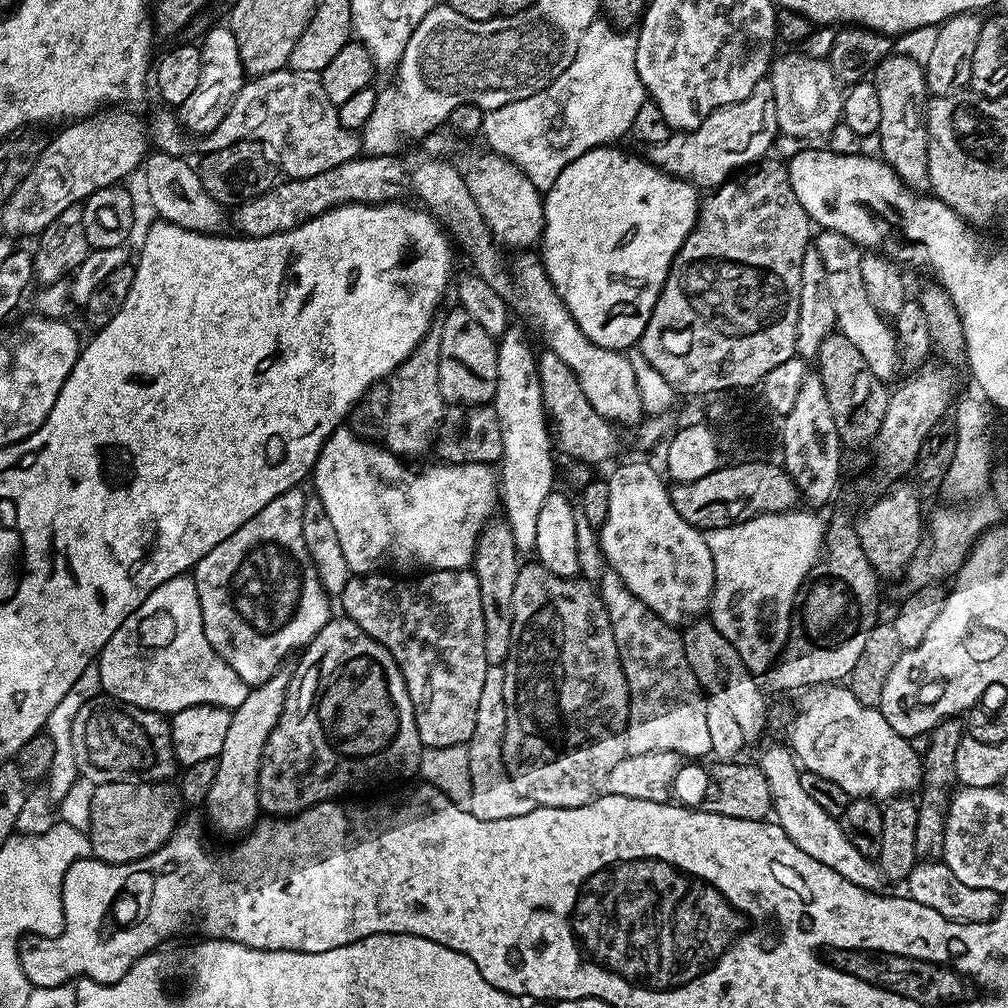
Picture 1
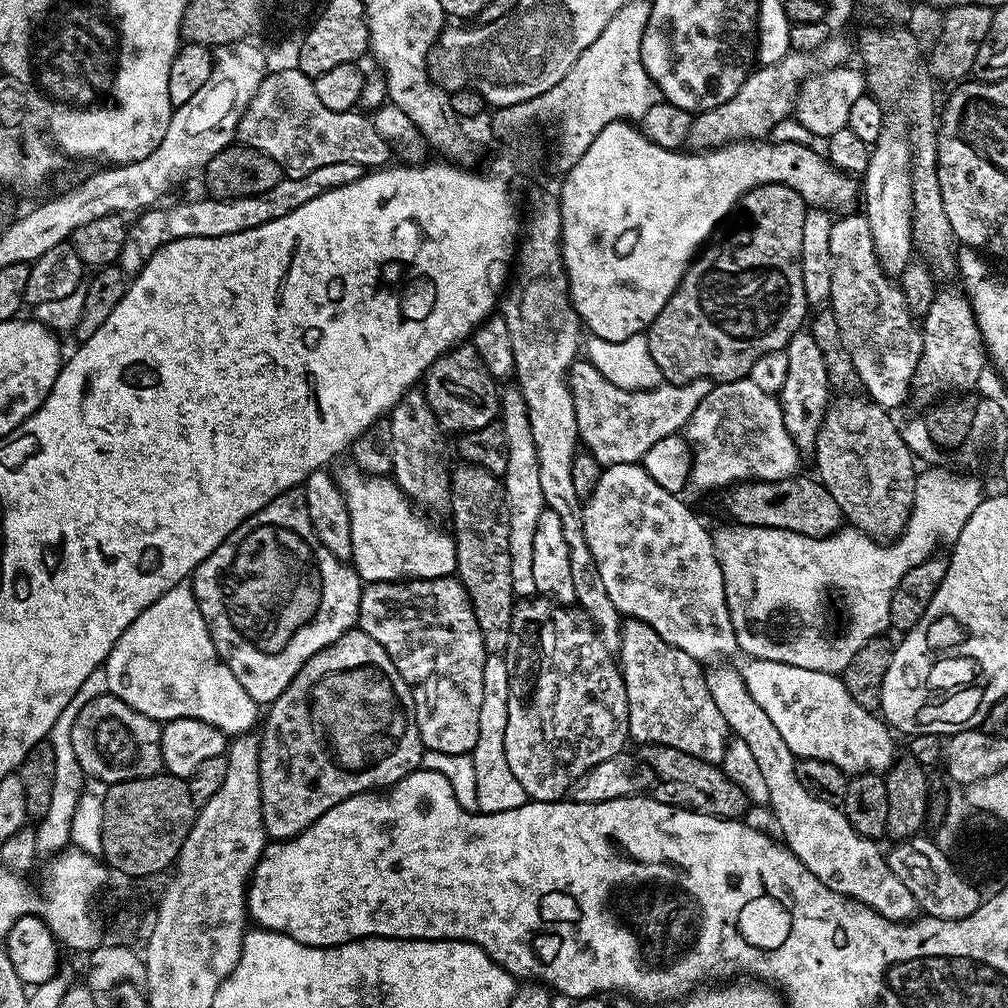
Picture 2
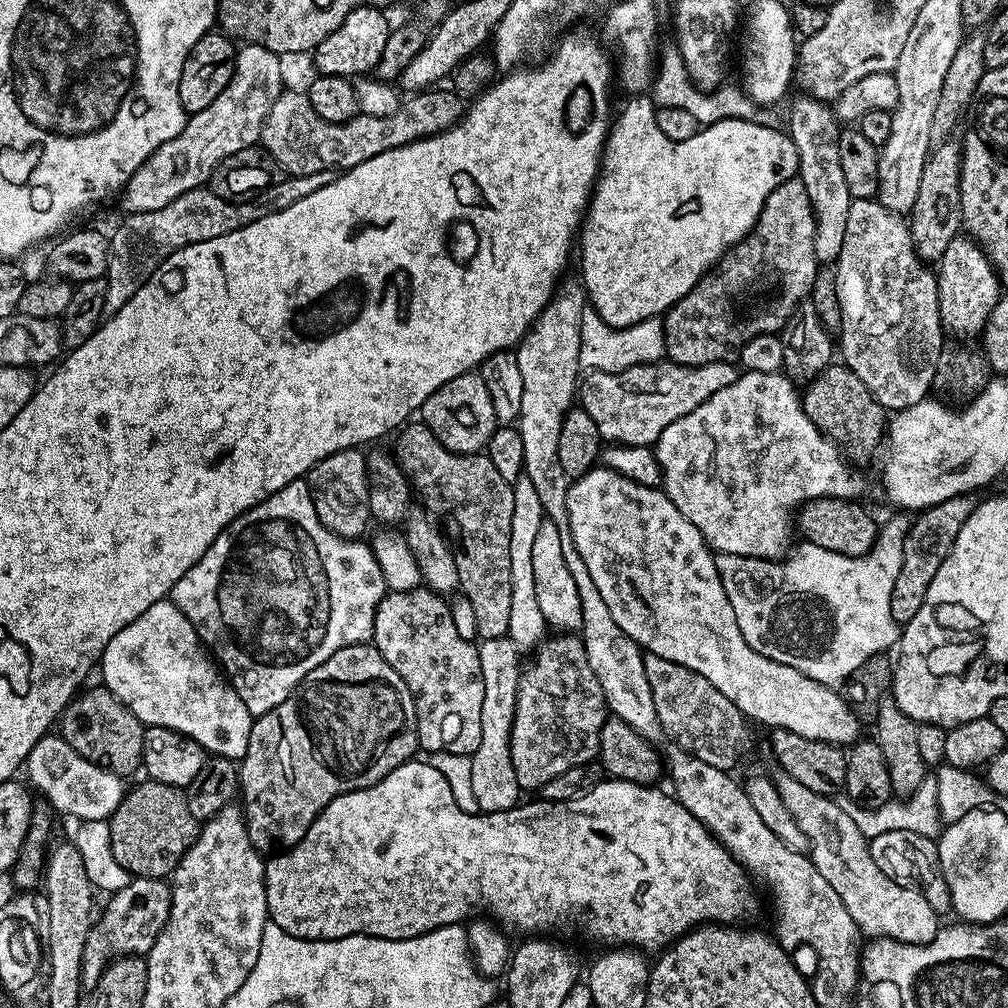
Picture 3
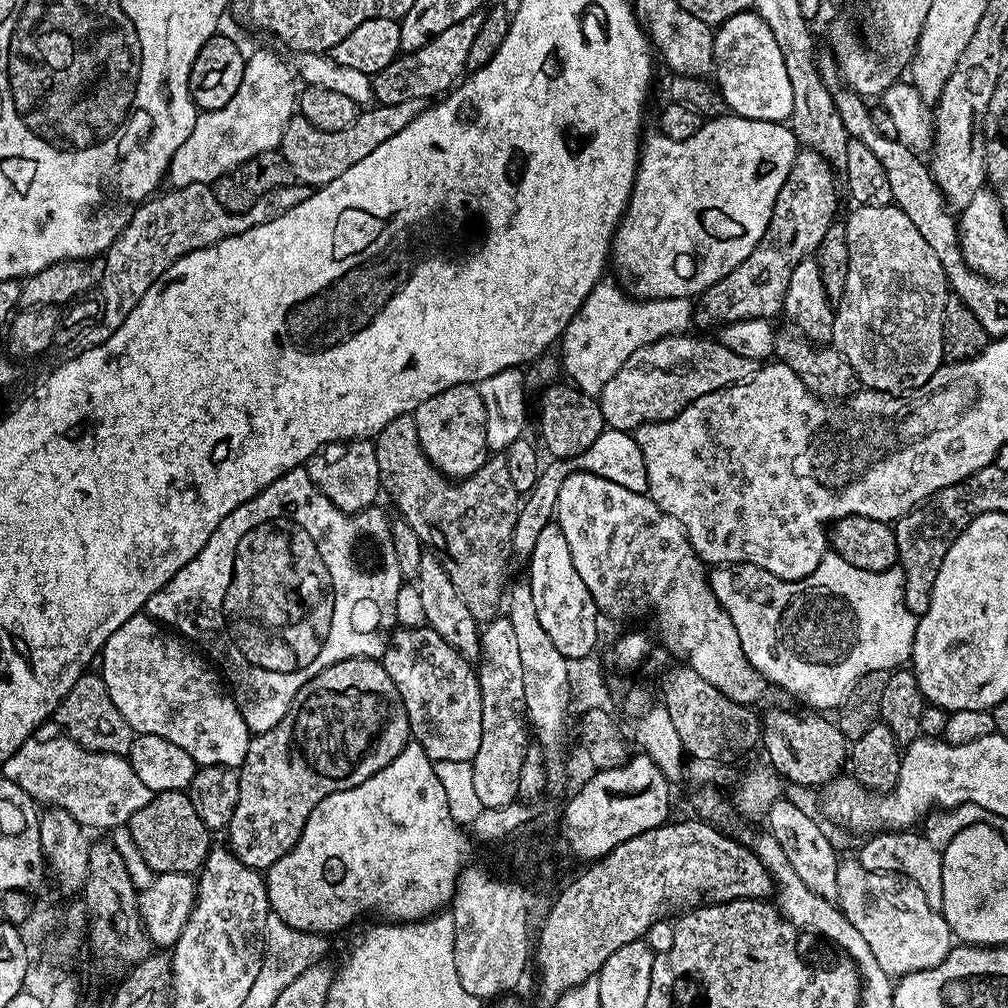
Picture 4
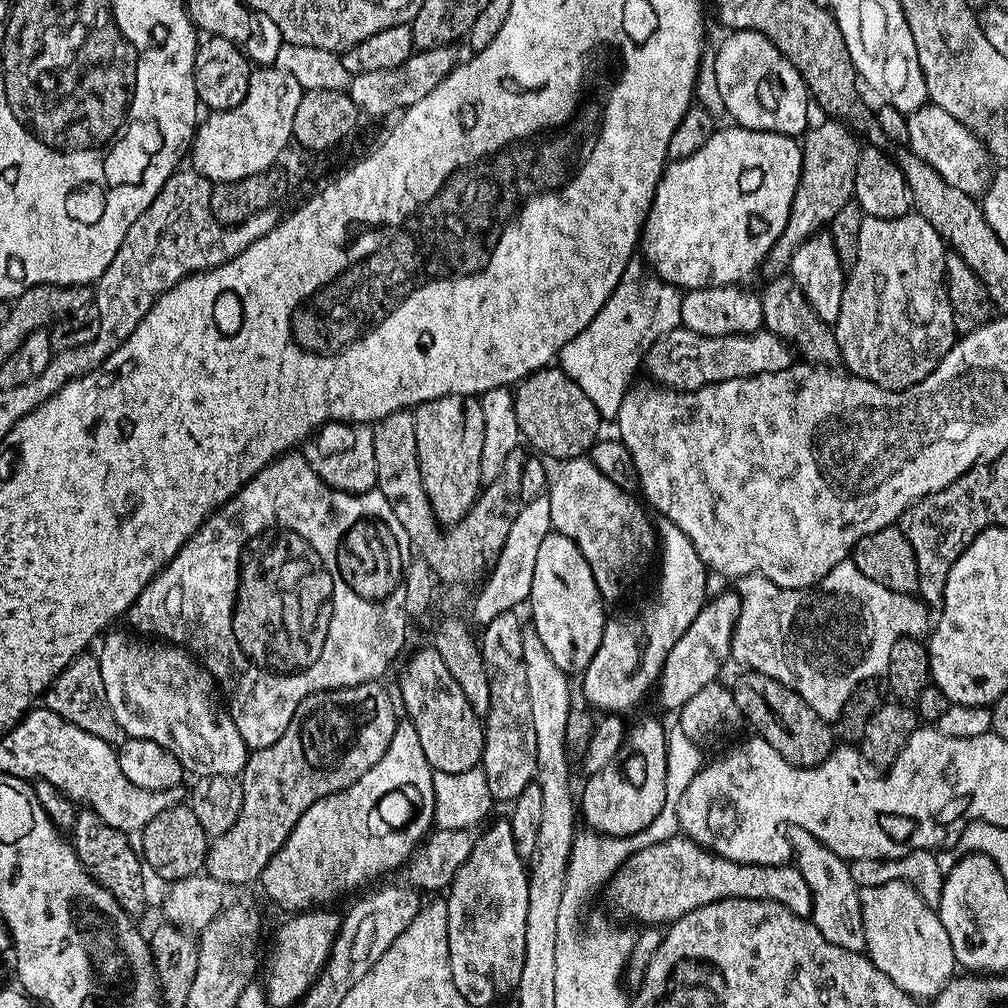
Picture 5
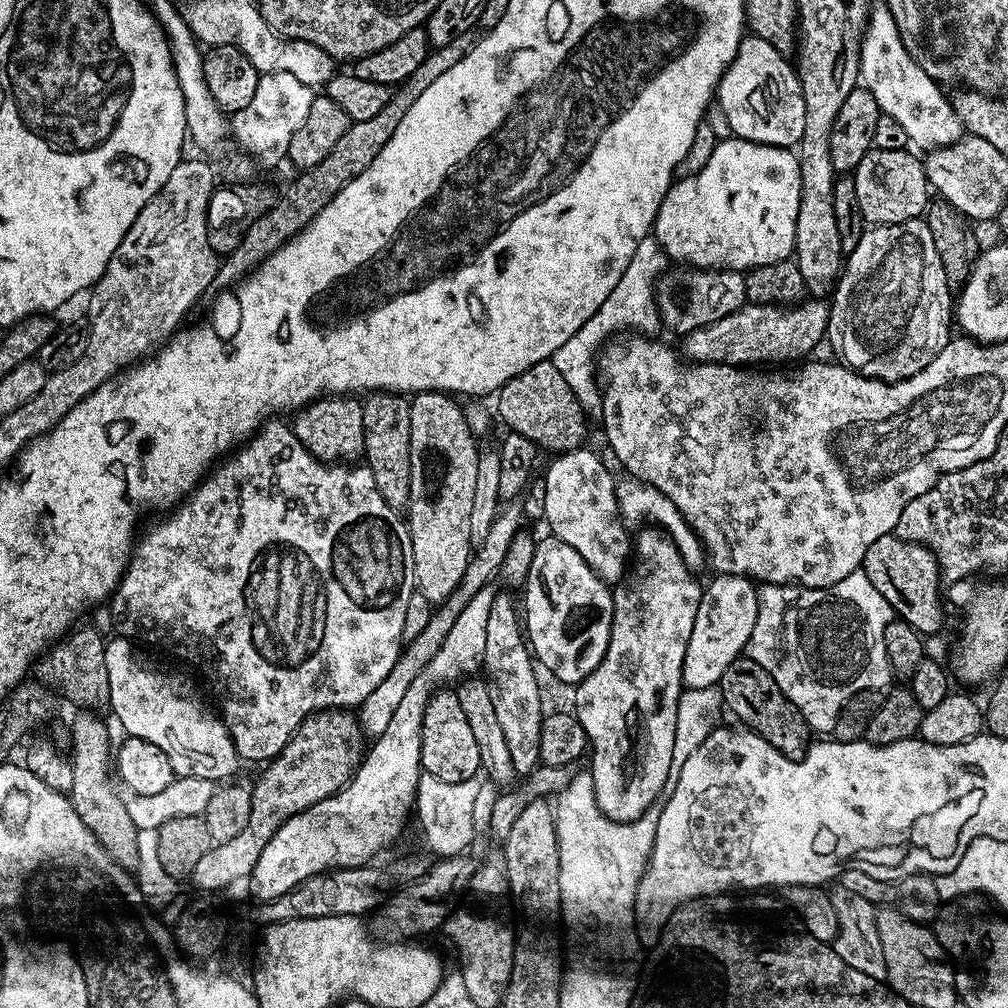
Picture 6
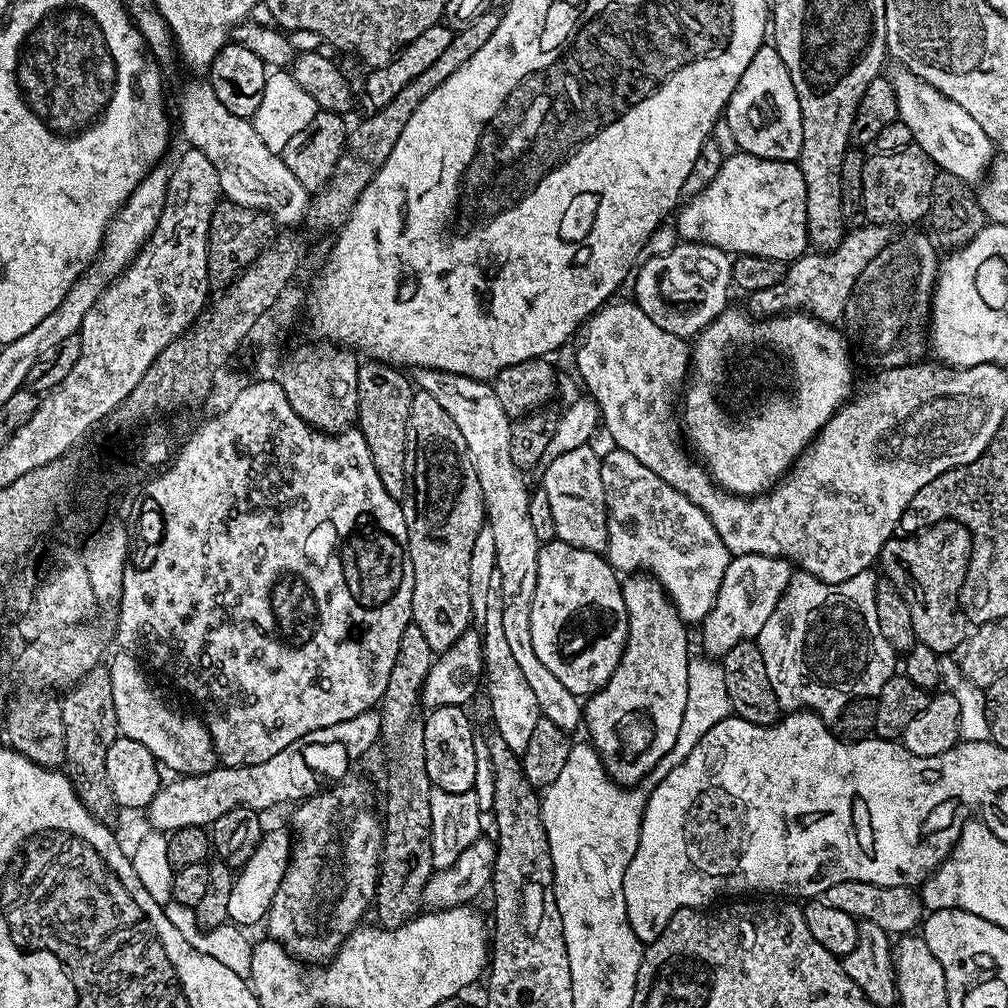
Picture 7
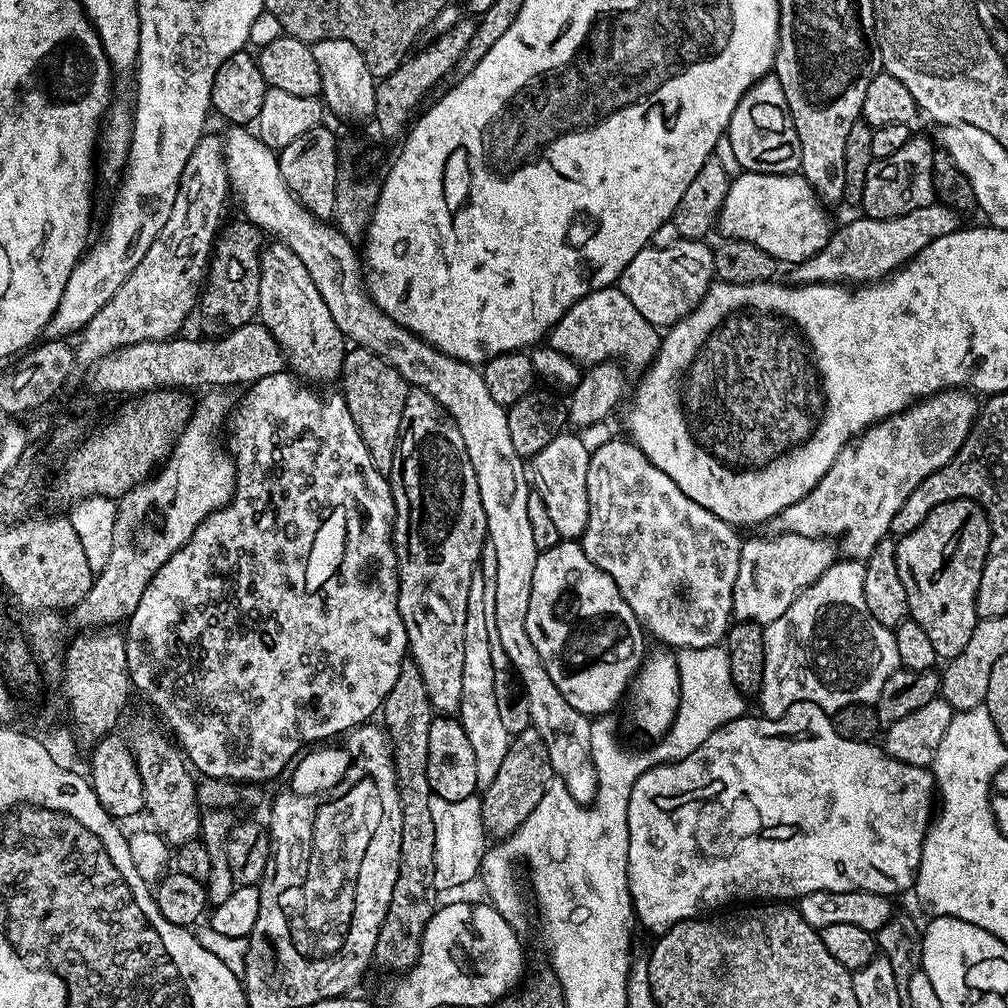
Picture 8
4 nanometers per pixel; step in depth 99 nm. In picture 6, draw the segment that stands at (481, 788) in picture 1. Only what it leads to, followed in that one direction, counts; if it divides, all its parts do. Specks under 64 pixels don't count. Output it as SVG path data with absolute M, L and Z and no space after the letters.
M503 590L497 591L490 606L490 618L486 622L486 652L482 672L486 677L495 713L498 714L498 723L502 726L503 737L506 738L507 749L510 750L513 770L518 774L527 774L540 764L538 738L546 707L544 708L543 702L540 701L540 680L536 677L538 668L522 633L517 603L515 606Z

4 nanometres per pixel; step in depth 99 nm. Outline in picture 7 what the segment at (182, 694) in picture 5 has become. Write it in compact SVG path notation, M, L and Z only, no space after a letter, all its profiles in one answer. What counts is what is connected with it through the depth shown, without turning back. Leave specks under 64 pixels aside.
M117 651L115 655L107 669L114 693L114 714L118 718L119 735L134 738L134 742L142 742L142 746L150 750L152 757L165 769L168 767L174 772L172 774L201 775L217 767L216 751L203 719L199 715L179 712L156 689L155 682L151 680L153 677L145 671L136 657L122 651Z

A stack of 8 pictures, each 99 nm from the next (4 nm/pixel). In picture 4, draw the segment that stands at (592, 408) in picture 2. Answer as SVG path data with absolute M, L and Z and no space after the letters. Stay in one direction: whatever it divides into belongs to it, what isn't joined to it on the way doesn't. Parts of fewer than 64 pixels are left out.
M692 335L667 336L652 344L642 346L642 350L634 350L634 354L626 358L624 365L614 374L614 378L610 378L606 386L602 386L598 397L602 418L607 427L631 433L641 424L653 424L655 420L674 418L686 406L690 406L690 402L706 394L714 394L714 390L729 388L754 378L758 367L757 361L742 358L742 354L734 354L734 350L720 343L719 339L699 340L698 337Z

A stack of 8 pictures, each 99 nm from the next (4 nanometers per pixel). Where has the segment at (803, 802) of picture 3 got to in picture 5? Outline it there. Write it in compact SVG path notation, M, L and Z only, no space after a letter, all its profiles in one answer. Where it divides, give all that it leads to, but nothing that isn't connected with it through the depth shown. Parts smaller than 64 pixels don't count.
M891 880L877 888L861 888L860 905L862 926L866 930L866 955L874 962L874 966L878 966L878 970L882 970L882 974L886 974L886 978L890 978L890 982L894 982L894 986L917 998L932 998L953 979L958 965L950 934L946 934L946 926L942 926L939 911L929 906L911 884L903 880Z

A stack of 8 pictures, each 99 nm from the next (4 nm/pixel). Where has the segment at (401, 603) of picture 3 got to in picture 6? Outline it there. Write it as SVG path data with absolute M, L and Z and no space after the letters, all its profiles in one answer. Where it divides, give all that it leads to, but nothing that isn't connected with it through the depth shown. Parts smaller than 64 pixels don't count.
M433 691L428 700L422 718L420 766L427 775L442 778L442 782L466 782L481 771L477 743L455 691Z

